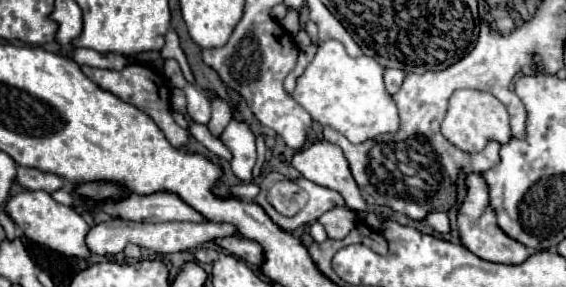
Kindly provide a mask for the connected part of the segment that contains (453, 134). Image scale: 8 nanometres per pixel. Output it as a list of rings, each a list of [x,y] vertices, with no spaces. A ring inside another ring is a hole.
[[[456,90],[450,98],[450,106],[446,112],[446,118],[442,122],[442,134],[460,150],[464,152],[480,152],[488,140],[498,140],[500,144],[508,142],[510,132],[510,120],[504,104],[494,98],[488,92],[480,90]]]

